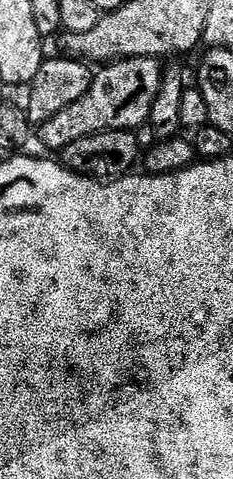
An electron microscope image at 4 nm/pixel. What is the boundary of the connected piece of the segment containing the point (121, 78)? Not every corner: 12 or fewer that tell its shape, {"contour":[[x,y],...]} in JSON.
{"contour":[[117,59],[91,89],[38,125],[62,150],[109,130],[135,132],[151,119],[164,65]]}

